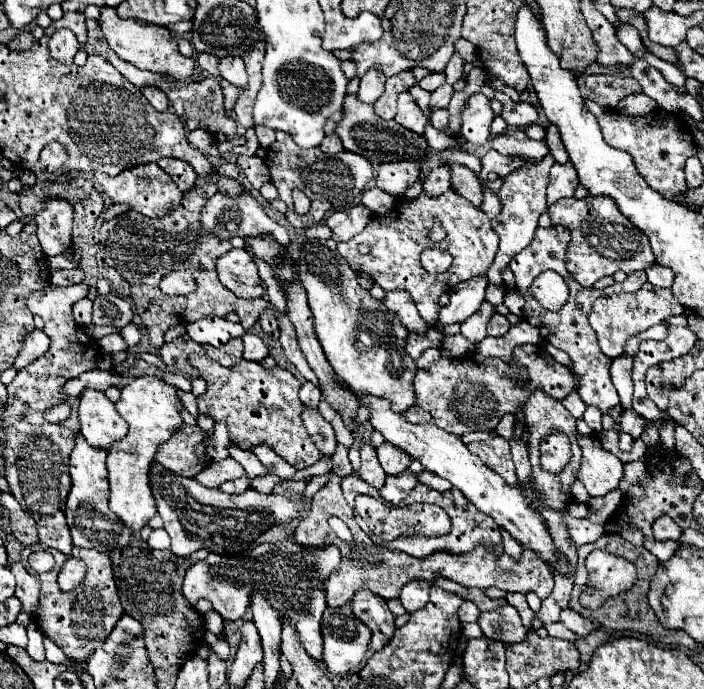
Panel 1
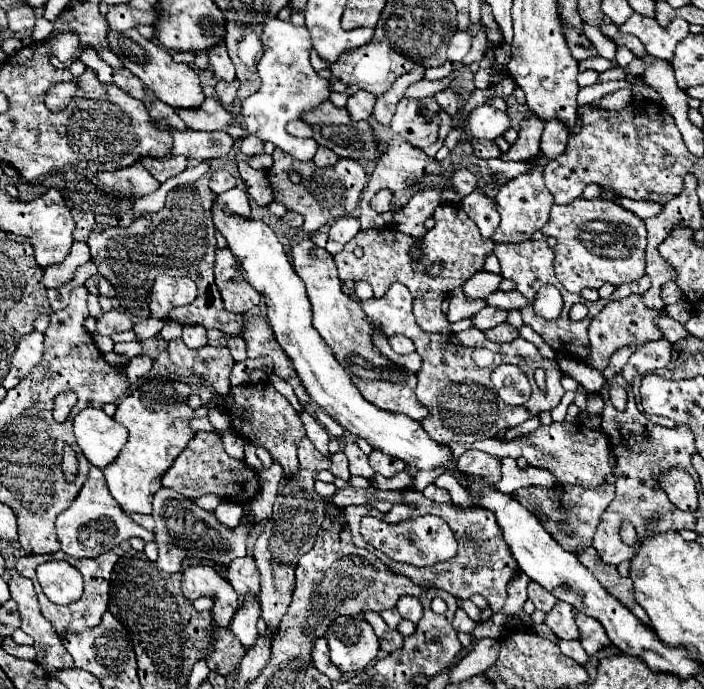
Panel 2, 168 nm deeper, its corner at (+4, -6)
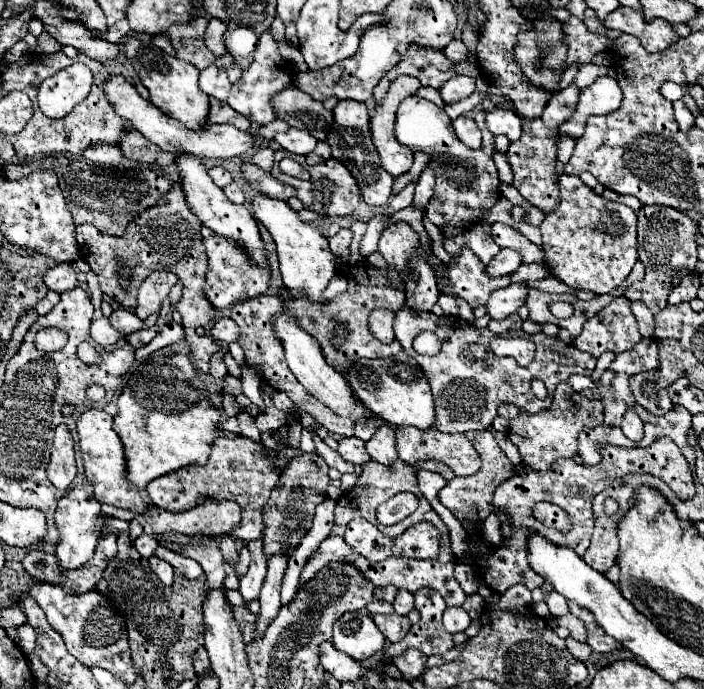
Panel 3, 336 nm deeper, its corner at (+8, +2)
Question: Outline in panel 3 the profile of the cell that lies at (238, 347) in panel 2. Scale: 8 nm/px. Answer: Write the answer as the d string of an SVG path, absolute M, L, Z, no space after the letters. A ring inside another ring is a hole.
M220 318L212 324L210 328L210 336L214 340L222 340L222 342L236 342L240 332L238 332L238 324L232 318Z

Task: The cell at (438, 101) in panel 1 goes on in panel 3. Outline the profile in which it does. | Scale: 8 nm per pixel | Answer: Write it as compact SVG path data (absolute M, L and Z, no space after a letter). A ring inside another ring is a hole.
M454 76L450 78L442 90L440 90L440 96L446 104L454 104L462 98L468 98L472 92L476 90L476 78L470 78L470 76Z

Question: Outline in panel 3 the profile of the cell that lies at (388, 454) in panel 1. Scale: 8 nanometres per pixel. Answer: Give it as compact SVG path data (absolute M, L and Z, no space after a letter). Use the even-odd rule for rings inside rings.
M382 424L374 436L366 442L366 450L370 454L370 458L374 458L376 462L390 466L392 462L398 460L396 454L396 436L394 436L394 428L390 424Z

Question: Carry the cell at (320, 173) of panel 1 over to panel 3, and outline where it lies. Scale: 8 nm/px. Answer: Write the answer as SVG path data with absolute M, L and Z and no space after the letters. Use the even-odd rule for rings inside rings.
M278 150L276 156L274 156L274 162L276 162L276 164L274 164L272 176L278 178L278 180L282 180L282 182L288 182L290 186L294 186L294 188L296 188L296 196L298 196L298 200L302 200L304 208L308 208L308 210L312 210L312 212L316 212L316 214L320 214L320 216L330 216L330 218L350 216L350 214L356 210L356 206L358 206L358 202L360 202L360 190L358 190L358 184L354 182L352 174L346 170L346 166L342 166L338 160L330 158L330 160L322 162L322 164L308 166L306 160L304 160L302 156L294 156L294 154L288 154L286 150ZM286 156L298 160L298 162L310 172L310 180L308 180L308 182L290 178L290 176L286 176L286 174L280 172L278 162L280 162L282 158L286 158Z

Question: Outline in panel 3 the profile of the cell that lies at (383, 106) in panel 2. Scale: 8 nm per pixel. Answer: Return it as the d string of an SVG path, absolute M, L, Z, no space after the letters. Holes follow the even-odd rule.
M410 44L404 58L392 70L388 70L380 80L378 88L374 88L374 98L382 100L388 90L388 84L402 74L416 76L422 86L432 86L436 90L442 88L444 82L448 82L452 76L456 76L454 62L448 60L442 50L418 48L418 44Z

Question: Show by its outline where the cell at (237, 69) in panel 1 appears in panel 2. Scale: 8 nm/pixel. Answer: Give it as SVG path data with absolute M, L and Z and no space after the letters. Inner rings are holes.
M218 44L216 48L212 48L208 52L208 60L210 60L210 68L214 74L214 80L224 80L224 82L234 82L236 80L236 72L234 72L234 64L226 52L224 44Z

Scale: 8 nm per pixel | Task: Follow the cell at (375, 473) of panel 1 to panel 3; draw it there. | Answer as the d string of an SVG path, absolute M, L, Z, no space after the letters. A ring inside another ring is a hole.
M352 436L352 438L340 438L338 444L340 444L338 446L338 454L346 462L362 466L362 464L366 464L370 460L370 456L368 456L368 452L364 448L364 442L360 438L356 438L356 436Z

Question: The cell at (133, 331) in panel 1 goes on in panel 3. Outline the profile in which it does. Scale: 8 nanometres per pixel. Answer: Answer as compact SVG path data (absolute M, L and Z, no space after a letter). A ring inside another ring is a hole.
M152 272L138 288L138 306L136 316L146 320L152 312L160 310L162 302L166 300L170 288L176 284L178 276L172 272Z

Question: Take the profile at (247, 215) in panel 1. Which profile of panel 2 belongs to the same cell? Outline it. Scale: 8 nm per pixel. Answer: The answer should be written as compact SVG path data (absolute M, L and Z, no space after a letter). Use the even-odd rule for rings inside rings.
M232 188L232 190L226 190L226 192L218 194L216 200L214 200L214 206L222 208L224 212L230 212L230 214L250 218L248 194L244 190L240 190L240 188Z

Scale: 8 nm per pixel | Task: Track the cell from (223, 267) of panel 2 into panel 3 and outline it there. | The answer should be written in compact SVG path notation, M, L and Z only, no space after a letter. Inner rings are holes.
M212 234L212 236L204 238L202 242L204 242L206 254L208 254L208 272L206 272L206 282L204 282L204 296L210 300L210 304L216 310L226 310L226 308L234 306L236 302L256 298L268 290L270 268L262 268L262 266L254 264L238 244L226 240L218 234Z

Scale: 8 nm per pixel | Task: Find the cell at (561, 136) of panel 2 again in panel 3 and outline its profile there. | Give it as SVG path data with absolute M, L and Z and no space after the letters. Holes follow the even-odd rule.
M570 84L568 88L556 92L554 96L550 96L544 112L542 112L542 120L548 128L558 128L560 124L564 124L572 114L574 114L574 108L576 108L576 102L578 102L578 90L574 84Z

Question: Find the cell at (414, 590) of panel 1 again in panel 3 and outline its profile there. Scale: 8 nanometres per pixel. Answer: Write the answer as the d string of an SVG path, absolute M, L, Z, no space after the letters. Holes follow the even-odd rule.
M398 590L396 594L396 600L394 600L394 610L400 614L400 616L406 616L410 610L414 610L414 596L408 592L408 590Z

